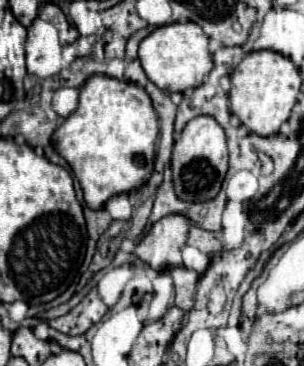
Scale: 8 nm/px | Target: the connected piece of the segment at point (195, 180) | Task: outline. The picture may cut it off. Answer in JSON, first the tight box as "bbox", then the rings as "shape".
{"bbox":[172,115,228,203],"shape":[[[208,115],[192,119],[192,123],[184,127],[180,139],[176,139],[172,151],[172,181],[178,199],[194,203],[212,201],[220,191],[226,171],[228,171],[228,149],[224,129]]]}

